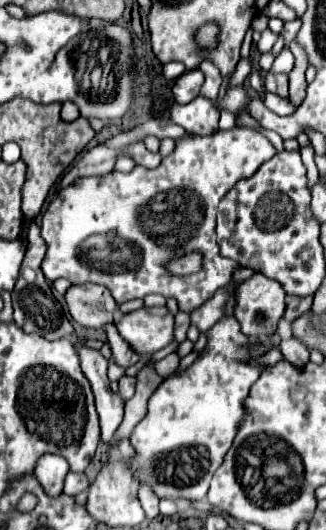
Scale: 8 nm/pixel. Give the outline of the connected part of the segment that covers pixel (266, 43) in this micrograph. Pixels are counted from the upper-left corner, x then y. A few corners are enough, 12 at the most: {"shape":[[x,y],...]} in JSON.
{"shape":[[270,28],[262,32],[258,40],[260,52],[270,52],[278,40]]}

